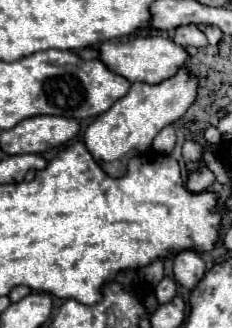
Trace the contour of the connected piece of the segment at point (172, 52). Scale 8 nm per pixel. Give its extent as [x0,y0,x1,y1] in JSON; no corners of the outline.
[100,36,192,84]

